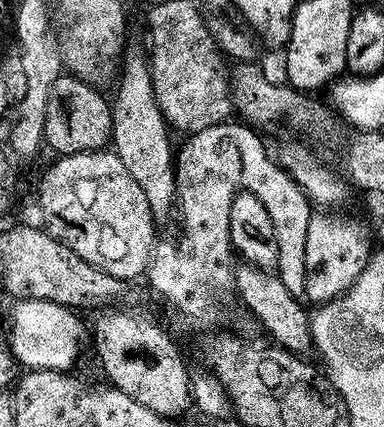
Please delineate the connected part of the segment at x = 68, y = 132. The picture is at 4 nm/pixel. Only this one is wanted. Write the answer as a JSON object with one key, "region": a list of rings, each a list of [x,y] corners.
{"region":[[[61,75],[53,86],[50,87],[49,93],[49,102],[46,103],[46,113],[45,113],[45,127],[44,127],[44,136],[43,136],[43,144],[45,146],[53,149],[53,154],[56,155],[67,155],[69,153],[88,153],[91,149],[103,149],[105,146],[112,141],[112,106],[110,104],[109,98],[104,98],[102,94],[100,94],[101,90],[97,88],[95,85],[89,85],[86,81],[79,81],[77,77],[73,77],[71,75]]]}

